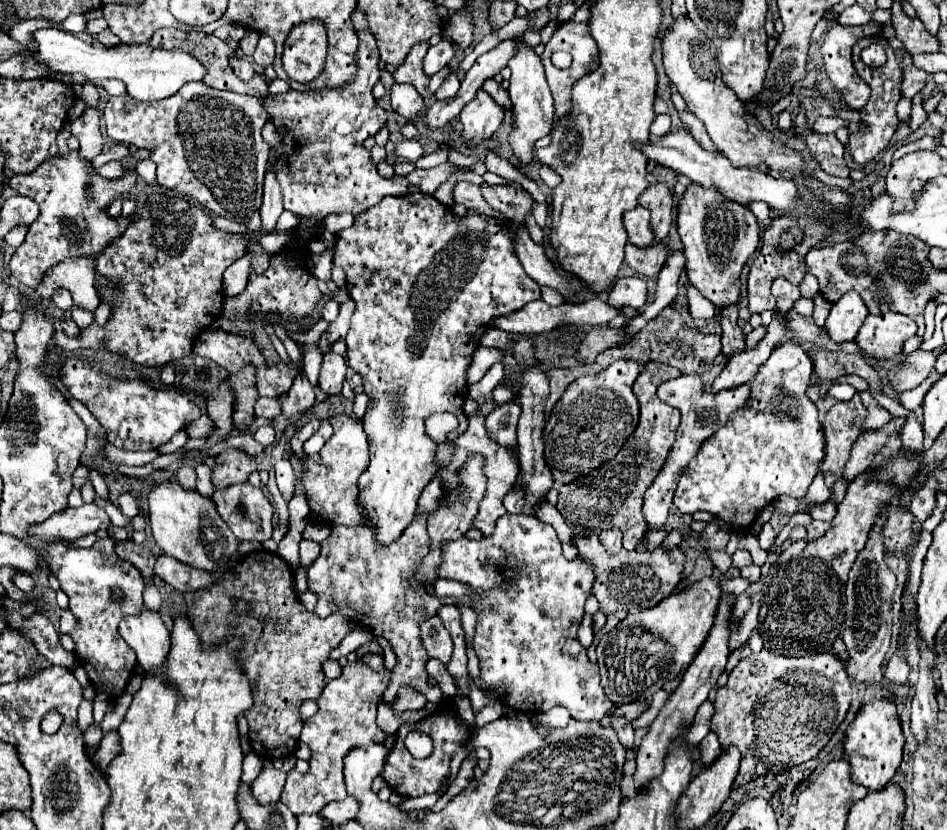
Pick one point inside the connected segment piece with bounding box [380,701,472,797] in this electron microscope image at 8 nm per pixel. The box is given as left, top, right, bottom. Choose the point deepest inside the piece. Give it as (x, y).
(409, 777)

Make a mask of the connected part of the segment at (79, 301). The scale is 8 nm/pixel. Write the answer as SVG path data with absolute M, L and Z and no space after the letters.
M70 257L46 271L36 293L42 299L50 299L56 289L68 289L72 293L74 305L96 311L100 301L94 291L94 277L96 265L92 257Z

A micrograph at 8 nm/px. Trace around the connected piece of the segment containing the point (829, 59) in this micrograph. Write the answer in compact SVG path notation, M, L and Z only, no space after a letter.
M866 23L862 27L842 27L842 25L834 25L832 29L826 31L824 35L824 41L822 41L822 57L824 57L824 63L826 63L826 73L828 77L832 79L832 83L836 85L840 97L842 97L842 103L844 107L848 109L856 109L860 111L866 103L868 103L868 97L870 97L870 87L856 75L854 71L854 65L852 65L852 47L858 39L862 37L870 37L870 35L876 35L878 33L878 23Z

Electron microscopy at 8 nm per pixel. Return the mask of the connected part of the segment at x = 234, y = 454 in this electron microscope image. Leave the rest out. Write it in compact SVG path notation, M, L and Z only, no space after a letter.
M226 449L216 457L216 465L212 469L212 485L220 491L234 483L244 483L252 471L256 471L254 457L242 449Z

